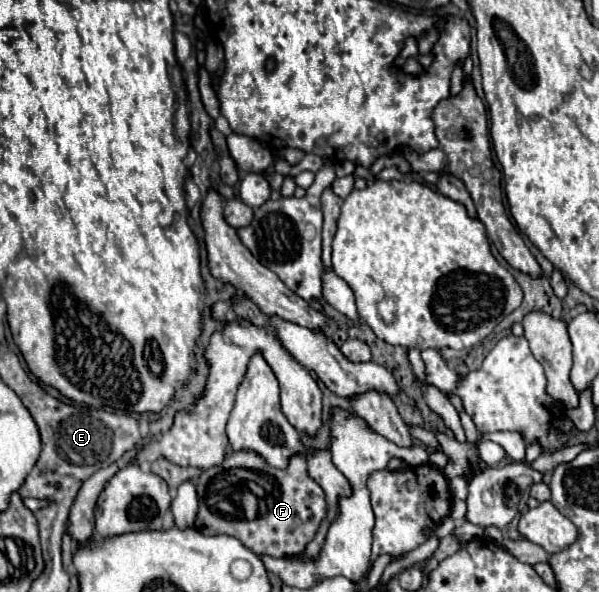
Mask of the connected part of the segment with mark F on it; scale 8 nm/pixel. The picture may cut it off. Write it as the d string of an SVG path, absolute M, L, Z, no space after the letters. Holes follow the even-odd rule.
M253 450L233 452L223 464L203 470L197 480L199 514L195 528L207 536L229 534L241 540L257 556L297 556L305 550L307 542L315 536L321 520L325 518L325 494L321 486L309 478L307 462L301 456L291 456L289 466L279 470L265 462ZM249 490L257 496L257 514L247 518L239 492Z

